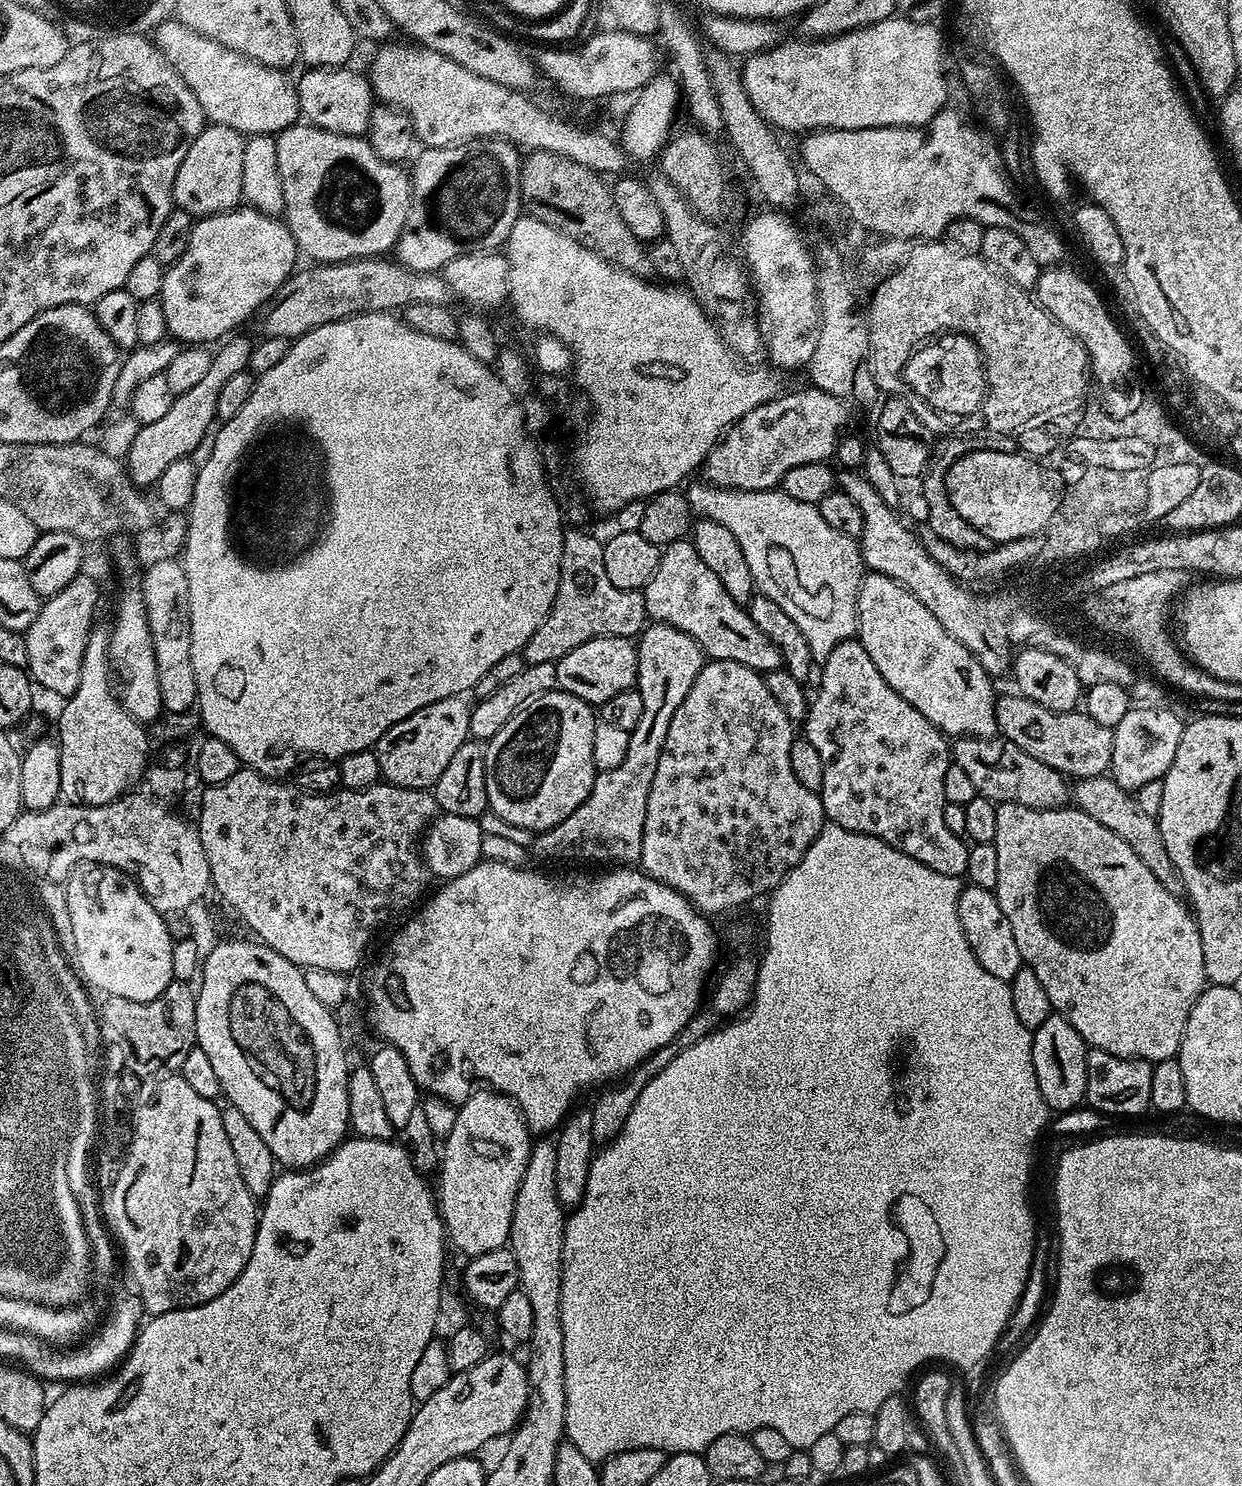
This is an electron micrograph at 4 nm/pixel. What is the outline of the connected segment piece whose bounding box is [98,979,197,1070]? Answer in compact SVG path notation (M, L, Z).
M173 979L170 986L166 986L166 990L162 990L162 994L158 994L158 998L154 998L150 1002L130 1002L130 998L118 998L117 996L104 996L99 1001L98 1006L108 1006L106 1008L106 1020L110 1024L108 1032L120 1032L120 1038L126 1042L136 1042L136 1052L144 1058L154 1054L154 1058L162 1058L168 1054L178 1054L172 1064L179 1070L182 1062L186 1062L186 1054L190 1054L192 1048L197 1047L196 1042L196 992L191 983L183 980Z

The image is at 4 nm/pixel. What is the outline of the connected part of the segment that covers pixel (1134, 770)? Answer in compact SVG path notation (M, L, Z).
M1132 706L1113 729L1114 754L1111 756L1110 775L1123 789L1135 792L1147 782L1163 779L1174 760L1185 723L1168 708Z

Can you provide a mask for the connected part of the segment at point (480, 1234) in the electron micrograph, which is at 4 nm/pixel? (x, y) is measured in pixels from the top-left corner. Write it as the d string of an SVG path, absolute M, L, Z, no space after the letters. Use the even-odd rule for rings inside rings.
M473 1091L472 1095L467 1096L463 1104L456 1108L454 1130L450 1130L450 1134L443 1137L444 1150L442 1146L442 1155L438 1160L438 1207L451 1247L453 1244L458 1251L465 1252L465 1257L490 1254L490 1250L498 1250L507 1245L510 1222L514 1214L514 1198L518 1194L522 1174L526 1174L528 1165L528 1160L524 1156L524 1139L529 1135L523 1114L515 1102L501 1092Z

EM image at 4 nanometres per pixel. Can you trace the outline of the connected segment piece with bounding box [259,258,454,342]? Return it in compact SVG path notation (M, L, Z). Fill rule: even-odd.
M392 258L344 260L340 264L317 263L315 266L308 267L312 268L302 269L303 267L301 267L299 270L293 271L271 303L263 309L259 320L261 319L260 328L264 336L277 336L291 342L297 340L299 336L305 336L307 332L318 326L326 326L326 322L338 322L363 312L395 313L414 302L448 304L454 296L452 289L448 287L448 283L440 272L415 272Z

